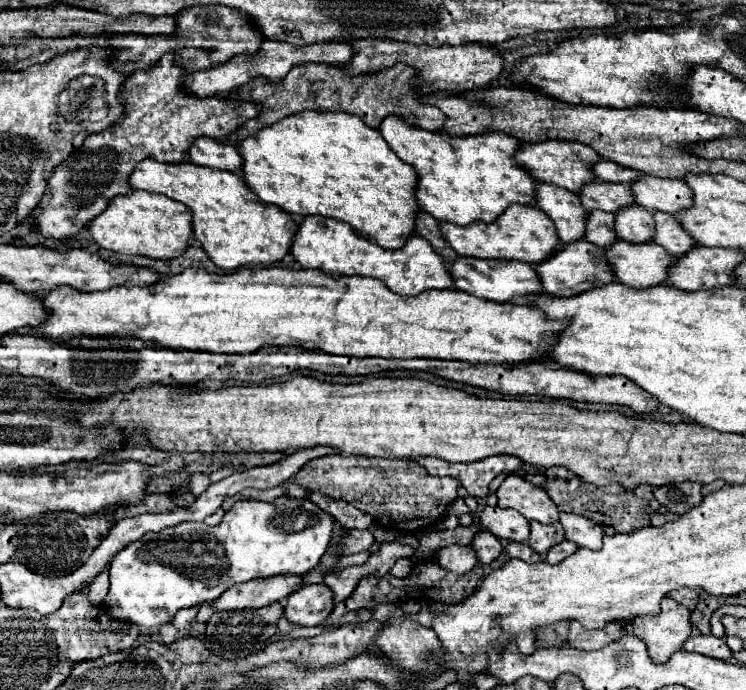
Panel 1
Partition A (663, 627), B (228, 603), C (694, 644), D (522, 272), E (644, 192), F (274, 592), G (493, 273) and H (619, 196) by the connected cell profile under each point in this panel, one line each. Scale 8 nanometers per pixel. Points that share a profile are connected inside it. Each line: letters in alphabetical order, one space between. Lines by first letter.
A
B F
C
D G
E
H

